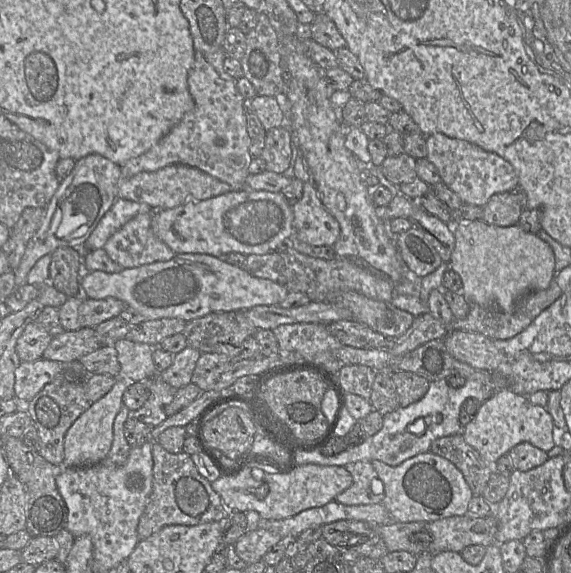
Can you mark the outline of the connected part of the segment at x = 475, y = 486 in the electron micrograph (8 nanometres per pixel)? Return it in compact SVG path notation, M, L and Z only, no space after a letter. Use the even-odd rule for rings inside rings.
M462 433L434 440L430 452L453 463L463 474L473 495L482 495L492 474L492 465L469 445Z

